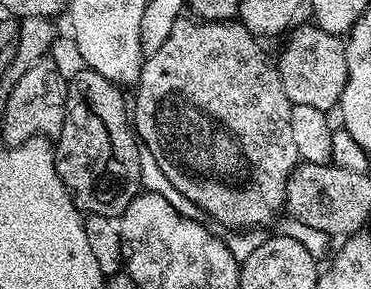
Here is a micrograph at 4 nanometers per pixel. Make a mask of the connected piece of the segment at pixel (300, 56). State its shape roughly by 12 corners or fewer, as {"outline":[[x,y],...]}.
{"outline":[[297,24],[278,57],[293,105],[332,111],[350,85],[337,34]]}

